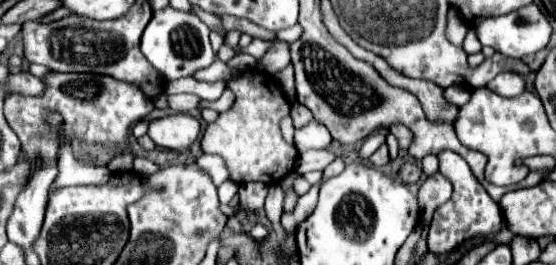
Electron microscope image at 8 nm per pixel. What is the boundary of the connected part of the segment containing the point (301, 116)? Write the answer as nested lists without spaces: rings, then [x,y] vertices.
[[[298,102],[292,104],[291,107],[291,118],[293,125],[296,129],[301,128],[313,120],[313,115],[309,109]]]

